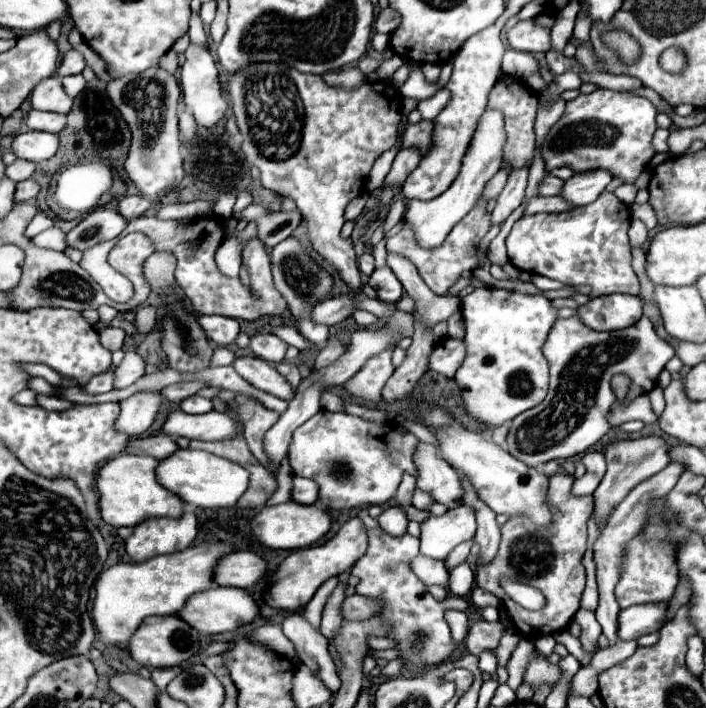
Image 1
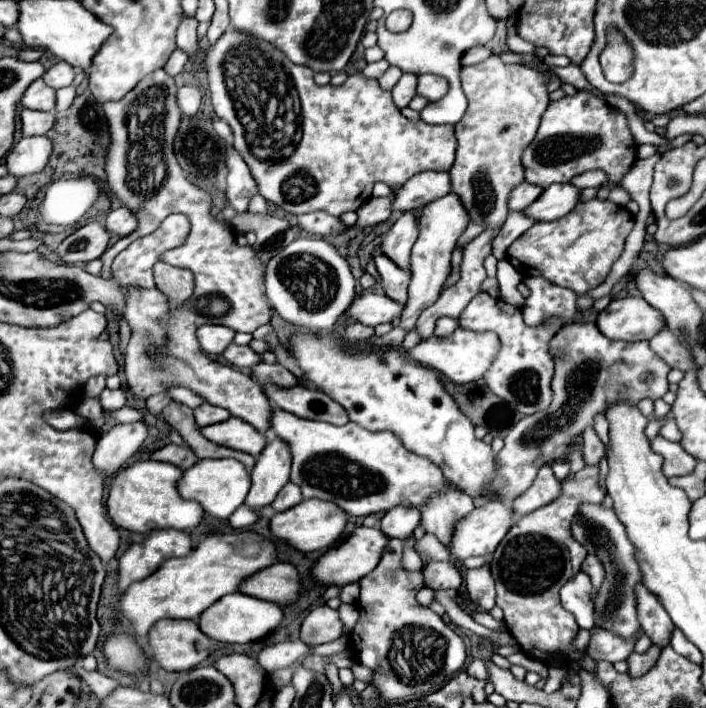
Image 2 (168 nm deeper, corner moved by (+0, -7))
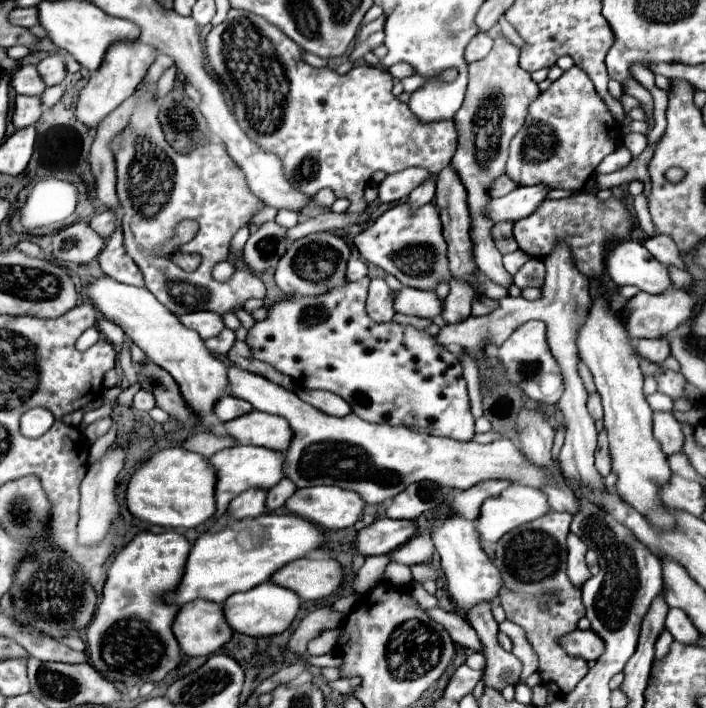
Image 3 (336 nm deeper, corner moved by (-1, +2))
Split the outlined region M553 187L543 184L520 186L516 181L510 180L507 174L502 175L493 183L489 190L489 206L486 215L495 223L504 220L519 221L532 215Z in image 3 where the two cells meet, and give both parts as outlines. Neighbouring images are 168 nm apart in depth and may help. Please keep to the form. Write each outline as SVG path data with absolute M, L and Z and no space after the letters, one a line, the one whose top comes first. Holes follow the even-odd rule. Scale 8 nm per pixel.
M507 174L502 175L493 183L493 188L489 190L491 198L500 198L507 193L511 193L513 189L520 187L516 181L510 180Z
M543 184L520 186L500 198L489 198L489 206L486 207L486 215L495 223L504 220L519 221L528 215L532 215L553 187Z

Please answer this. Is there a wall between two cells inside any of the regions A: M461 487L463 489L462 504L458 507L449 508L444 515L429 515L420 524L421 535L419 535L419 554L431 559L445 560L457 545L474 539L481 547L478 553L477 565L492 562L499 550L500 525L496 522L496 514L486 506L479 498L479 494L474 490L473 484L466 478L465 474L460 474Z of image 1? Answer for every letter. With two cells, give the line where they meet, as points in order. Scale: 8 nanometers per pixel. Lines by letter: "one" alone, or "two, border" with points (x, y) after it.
A: two, border (461, 504), (467, 504), (474, 512), (474, 538)

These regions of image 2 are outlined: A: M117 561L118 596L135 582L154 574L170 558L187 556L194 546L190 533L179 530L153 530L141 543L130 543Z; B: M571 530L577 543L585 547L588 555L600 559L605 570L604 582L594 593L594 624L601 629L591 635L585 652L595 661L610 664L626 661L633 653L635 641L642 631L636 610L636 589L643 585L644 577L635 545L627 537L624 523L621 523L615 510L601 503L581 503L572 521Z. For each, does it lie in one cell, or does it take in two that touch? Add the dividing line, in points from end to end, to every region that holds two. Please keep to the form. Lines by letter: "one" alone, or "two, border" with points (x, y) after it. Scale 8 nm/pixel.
A: one
B: two, border (601, 629), (612, 630), (620, 637), (630, 640), (637, 635)

